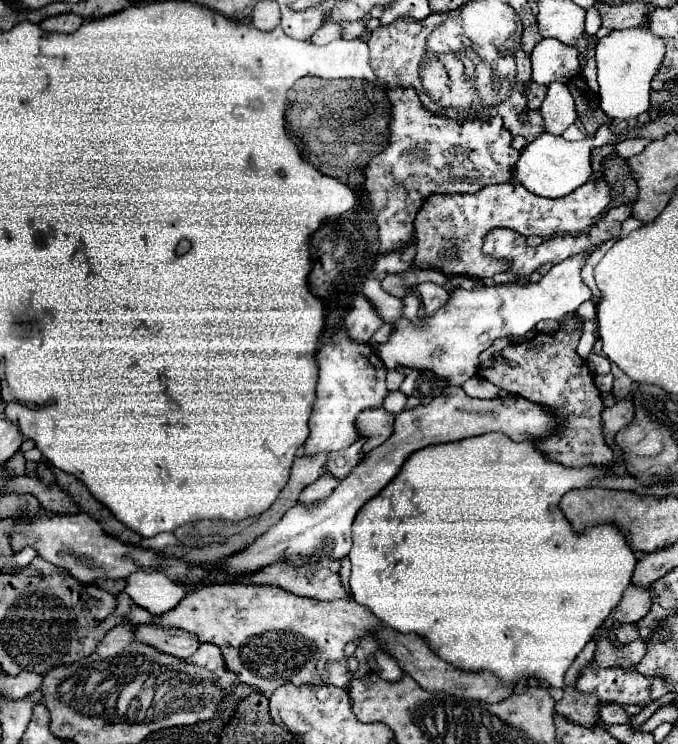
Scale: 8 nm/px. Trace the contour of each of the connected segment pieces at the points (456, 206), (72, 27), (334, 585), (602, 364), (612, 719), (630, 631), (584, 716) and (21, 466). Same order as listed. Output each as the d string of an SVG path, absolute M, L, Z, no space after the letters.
M589 180L569 196L551 200L551 198L541 198L537 194L531 194L529 190L523 188L523 184L509 182L509 184L497 184L497 186L487 186L479 190L477 194L437 194L429 196L425 204L421 206L419 214L415 216L414 228L417 239L417 252L413 264L421 270L433 268L443 272L445 276L471 276L471 278L491 278L497 272L505 272L511 268L511 260L507 258L493 258L483 254L483 240L493 228L509 228L515 230L521 236L557 236L557 234L573 234L573 232L583 232L587 230L593 220L601 214L601 210L611 202L611 188L607 180Z
M59 14L41 22L41 28L49 32L75 32L83 24L83 18L77 14Z
M337 560L313 562L305 568L291 568L291 564L279 562L263 568L263 572L255 572L253 576L235 578L235 580L253 582L253 584L273 584L297 596L307 596L315 600L349 598L349 592L341 584L339 568L341 562Z
M591 354L591 356L587 358L587 364L593 366L593 368L591 368L593 374L607 374L609 368L611 368L609 360L607 360L605 356L597 356L597 354Z
M607 704L601 708L601 722L603 724L631 724L631 716L619 704Z
M621 624L619 628L615 628L617 644L627 644L627 642L631 642L635 638L639 638L639 632L637 632L635 624Z
M563 686L563 692L565 692L563 698L555 704L557 714L585 728L591 728L599 722L601 700L597 700L597 696L581 694L575 690L575 686Z
M17 452L9 462L7 462L7 472L11 472L13 476L21 476L25 474L25 458L23 458L23 452Z

